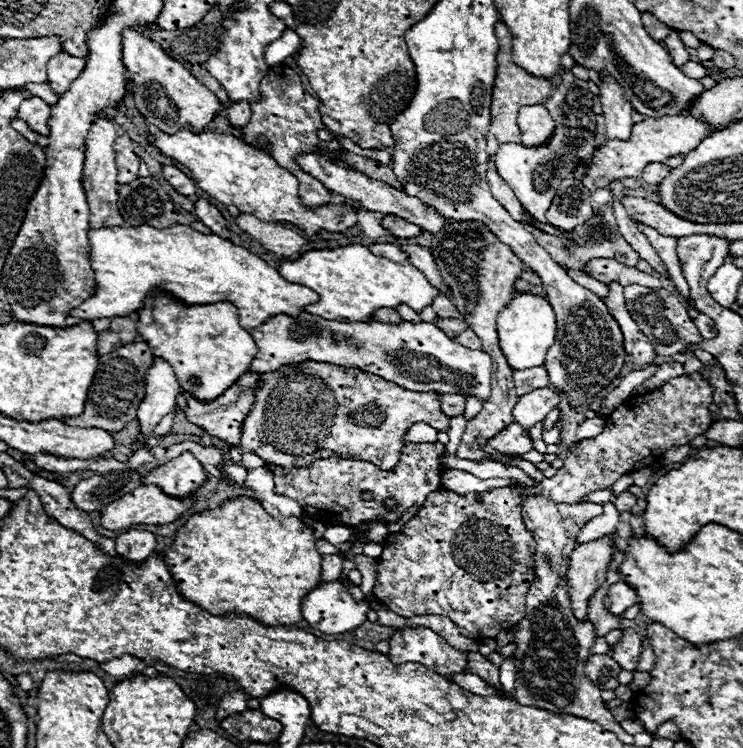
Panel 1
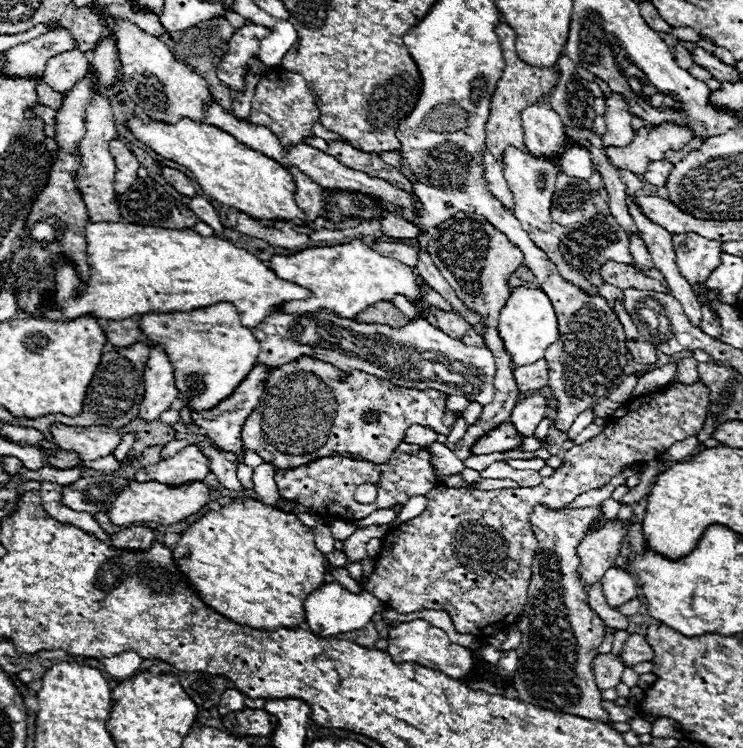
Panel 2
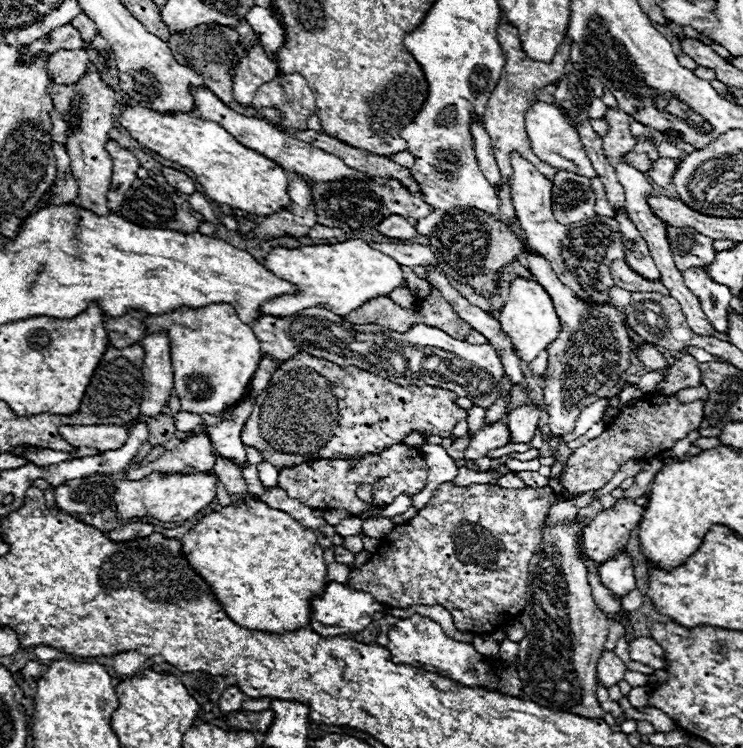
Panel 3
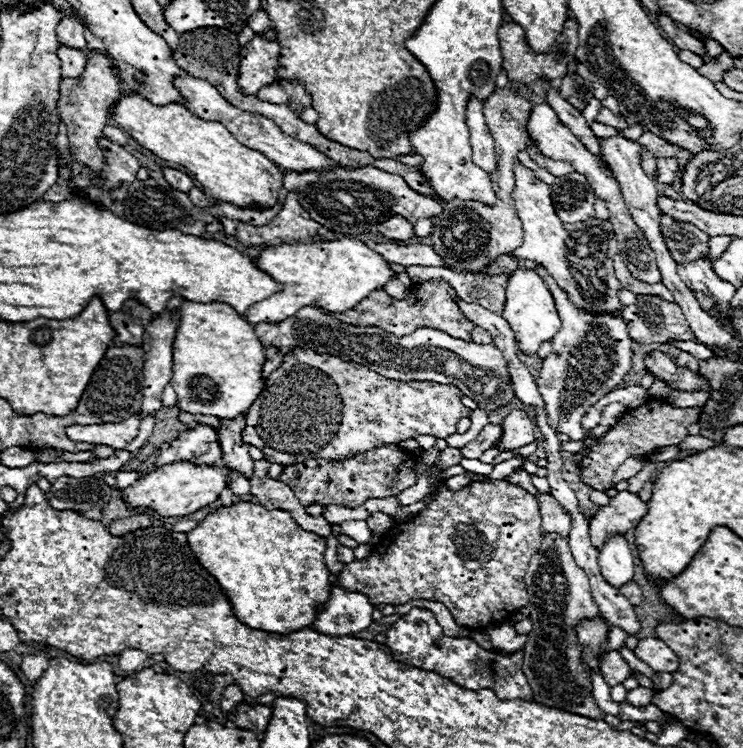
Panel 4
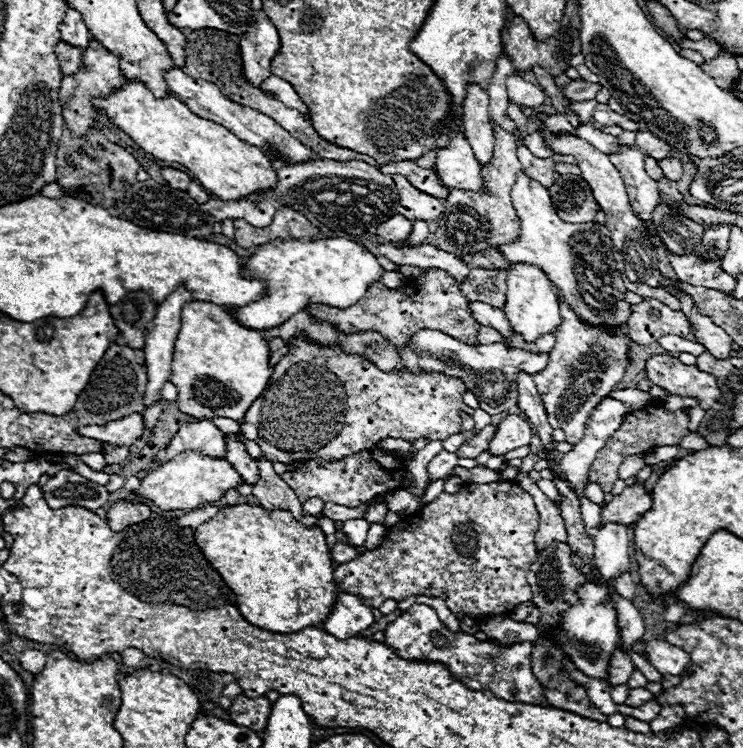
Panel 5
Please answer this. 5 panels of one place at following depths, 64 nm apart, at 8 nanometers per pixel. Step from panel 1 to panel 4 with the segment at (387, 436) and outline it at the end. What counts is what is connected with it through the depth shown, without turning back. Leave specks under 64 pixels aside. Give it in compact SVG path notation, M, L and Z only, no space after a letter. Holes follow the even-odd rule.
M294 348L284 356L284 362L266 380L264 390L254 400L246 414L242 440L264 452L264 460L292 466L310 458L324 460L346 460L360 452L380 448L386 444L398 444L406 438L418 438L420 434L430 434L436 438L448 438L456 432L458 420L470 416L470 408L462 402L462 392L452 384L438 384L428 380L392 380L384 378L368 366L356 364L354 360L344 362L338 356L316 354L310 348Z

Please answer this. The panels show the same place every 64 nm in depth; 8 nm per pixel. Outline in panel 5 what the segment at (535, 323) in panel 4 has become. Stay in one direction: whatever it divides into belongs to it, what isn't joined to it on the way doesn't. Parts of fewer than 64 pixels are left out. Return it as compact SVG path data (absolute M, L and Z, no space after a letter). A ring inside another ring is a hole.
M512 262L508 268L508 292L506 292L506 304L504 304L504 314L508 322L512 324L514 332L522 334L524 340L534 342L540 334L554 332L558 324L562 322L560 318L560 300L556 286L550 282L546 272L528 262Z

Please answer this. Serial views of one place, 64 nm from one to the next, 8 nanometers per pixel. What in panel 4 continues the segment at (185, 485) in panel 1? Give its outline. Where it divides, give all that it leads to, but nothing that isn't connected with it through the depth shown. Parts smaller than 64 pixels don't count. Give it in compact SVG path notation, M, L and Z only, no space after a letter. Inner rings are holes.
M206 424L186 428L178 438L172 440L170 448L160 452L160 456L156 460L156 468L184 460L184 458L200 462L200 464L222 462L222 448L218 444L216 428L206 426ZM116 472L114 478L116 478L116 488L120 490L134 484L134 480L138 480L138 472Z

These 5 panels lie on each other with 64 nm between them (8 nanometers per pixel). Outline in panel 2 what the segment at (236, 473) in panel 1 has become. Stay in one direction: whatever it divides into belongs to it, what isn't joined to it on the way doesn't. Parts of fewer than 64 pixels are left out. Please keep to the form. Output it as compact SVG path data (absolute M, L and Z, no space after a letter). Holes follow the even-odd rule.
M238 464L238 480L242 482L242 486L244 488L254 488L254 484L252 484L252 474L254 474L254 468L248 468L246 464Z

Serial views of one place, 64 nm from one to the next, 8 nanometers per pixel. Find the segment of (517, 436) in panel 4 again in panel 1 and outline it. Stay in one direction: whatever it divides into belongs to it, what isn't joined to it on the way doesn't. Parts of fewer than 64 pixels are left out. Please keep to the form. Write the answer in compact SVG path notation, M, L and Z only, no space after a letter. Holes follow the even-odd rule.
M554 386L538 388L530 394L520 396L514 408L514 422L530 430L534 424L542 422L550 410L554 410L554 406L558 404L558 398L560 398L560 392Z

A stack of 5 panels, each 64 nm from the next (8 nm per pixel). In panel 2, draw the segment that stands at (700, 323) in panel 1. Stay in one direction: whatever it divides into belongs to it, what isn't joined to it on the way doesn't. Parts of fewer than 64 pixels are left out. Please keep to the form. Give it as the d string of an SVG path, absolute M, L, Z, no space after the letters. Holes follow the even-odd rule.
M708 302L700 304L702 306L702 324L700 324L700 330L704 334L710 334L714 338L720 338L722 336L722 326L720 326L720 318L716 316L716 312L712 312L712 308L708 306Z

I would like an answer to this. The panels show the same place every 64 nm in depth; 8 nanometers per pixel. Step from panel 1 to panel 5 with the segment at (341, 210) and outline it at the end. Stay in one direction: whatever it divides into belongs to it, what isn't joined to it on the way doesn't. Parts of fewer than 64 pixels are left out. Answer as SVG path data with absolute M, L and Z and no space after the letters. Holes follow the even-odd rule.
M126 80L114 94L108 98L94 98L92 104L144 152L158 160L184 164L192 178L222 200L238 200L260 188L272 188L276 184L276 172L260 148L246 144L218 122L196 116L172 92L166 98L154 98L144 82Z

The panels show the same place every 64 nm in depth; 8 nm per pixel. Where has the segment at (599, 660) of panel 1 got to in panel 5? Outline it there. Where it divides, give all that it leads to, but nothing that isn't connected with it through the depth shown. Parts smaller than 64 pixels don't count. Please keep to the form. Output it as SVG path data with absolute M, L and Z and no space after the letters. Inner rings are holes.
M624 650L614 652L610 666L608 666L608 682L612 686L626 684L630 680L632 672L634 672L634 668L632 668L632 660L628 660L628 654Z

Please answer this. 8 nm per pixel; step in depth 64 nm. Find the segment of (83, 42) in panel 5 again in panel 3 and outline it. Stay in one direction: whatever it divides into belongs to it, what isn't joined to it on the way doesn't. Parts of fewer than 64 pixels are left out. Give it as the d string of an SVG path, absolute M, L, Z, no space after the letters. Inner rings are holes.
M64 24L64 26L58 26L56 30L52 30L50 42L36 40L34 44L30 44L30 50L32 52L48 50L50 54L54 54L60 48L84 48L82 38L80 38L80 32L72 24Z

